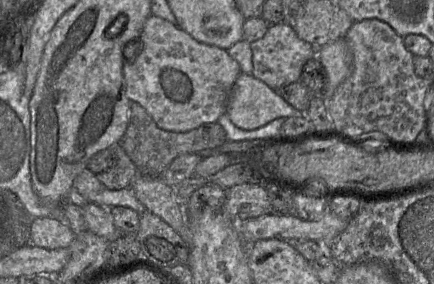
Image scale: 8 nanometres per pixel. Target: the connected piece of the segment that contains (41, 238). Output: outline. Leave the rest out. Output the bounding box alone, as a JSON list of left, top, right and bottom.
[31,217,76,248]

